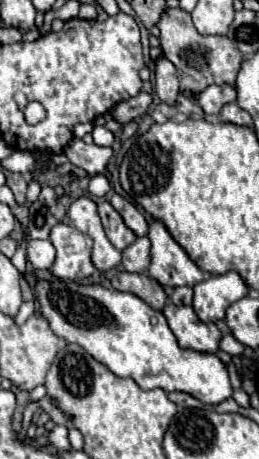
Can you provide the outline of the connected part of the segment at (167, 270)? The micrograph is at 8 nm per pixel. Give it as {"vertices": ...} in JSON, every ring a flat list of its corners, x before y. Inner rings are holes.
{"vertices":[[154,221,150,225,150,233,148,239,152,243,150,249,150,267,148,267,148,277,158,281,162,287,194,287,196,283,204,281,204,273,194,265,194,261,190,261,190,257,186,255,186,251,172,239,172,235,168,233,168,229]]}

